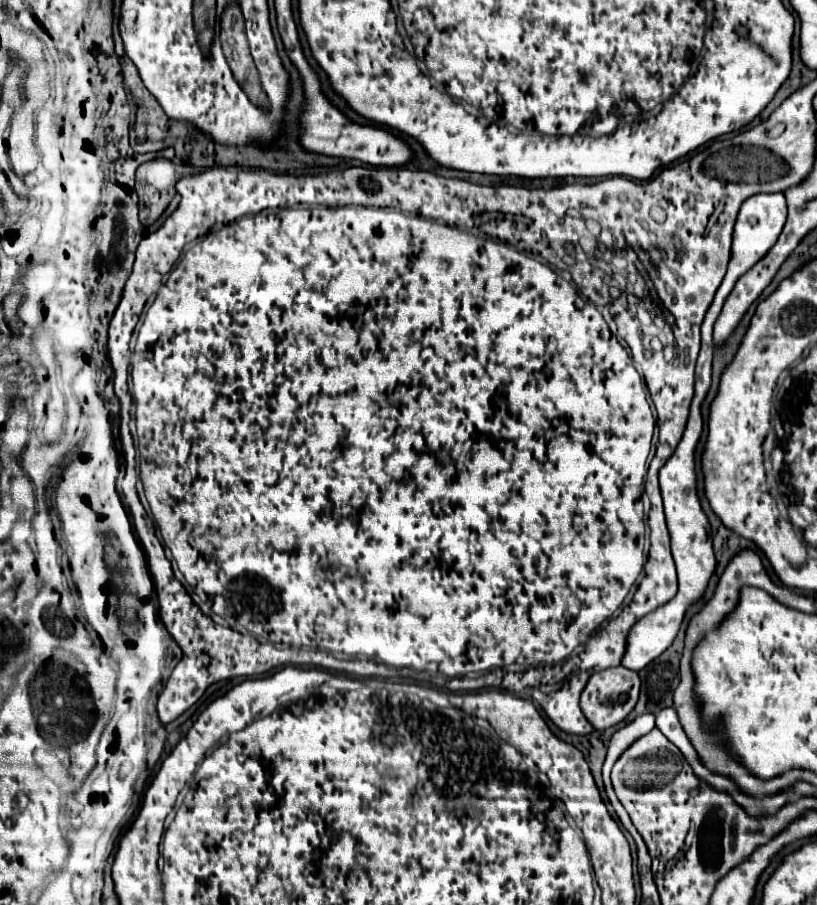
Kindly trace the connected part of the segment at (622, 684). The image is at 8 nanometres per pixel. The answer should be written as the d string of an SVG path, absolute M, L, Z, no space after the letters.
M624 666L608 668L608 670L592 674L592 678L588 680L588 684L580 696L580 710L582 710L584 718L592 724L594 730L612 728L616 724L620 724L632 712L632 708L638 702L638 692L640 692L640 678L636 672L632 672Z

